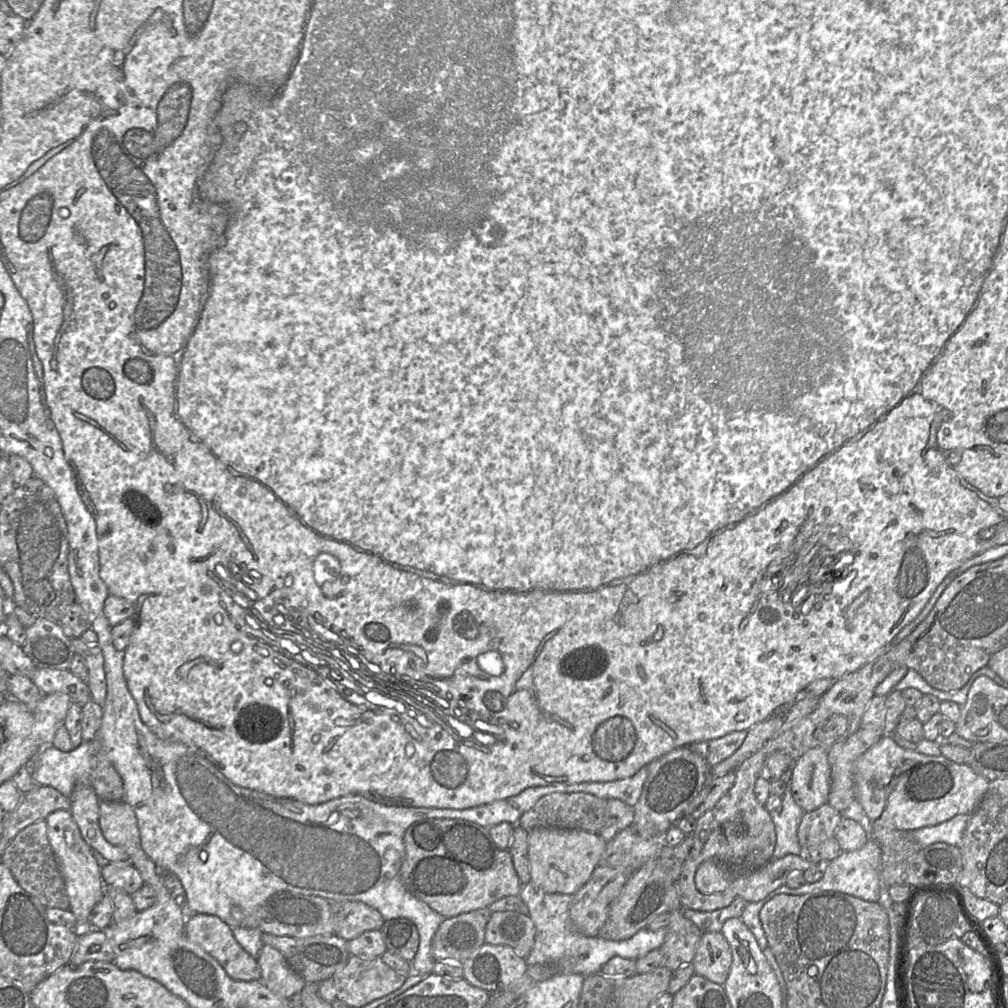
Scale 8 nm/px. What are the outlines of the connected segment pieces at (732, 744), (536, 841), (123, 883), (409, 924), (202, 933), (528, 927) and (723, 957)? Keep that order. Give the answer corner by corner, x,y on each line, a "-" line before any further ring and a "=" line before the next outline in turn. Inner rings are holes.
746,730
733,731
720,738
693,743
688,747
700,754
713,767
730,757
741,746
746,736
=
535,827
527,832
531,882
550,894
576,893
598,866
607,843
598,834
580,829
=
129,860
110,862
101,869
101,877
105,886
122,889
129,895
144,885
140,873
=
402,917
386,920
380,931
388,951
412,962
419,947
419,933
411,920
=
194,914
187,917
185,923
187,938
199,945
204,951
215,958
225,972
234,980
260,980
261,969
257,958
252,957
235,939
232,929
219,917
210,914
=
495,911
485,929
485,943
506,945
526,959
535,943
536,928
529,915
516,911
=
702,933
691,963
695,973
717,984
723,984
731,963
731,948
723,934

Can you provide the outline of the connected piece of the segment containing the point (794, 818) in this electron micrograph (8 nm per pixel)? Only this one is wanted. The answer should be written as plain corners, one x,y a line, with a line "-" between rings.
788,784
787,791
782,796
781,806
769,812
776,832
773,859
782,858
787,854
805,855
797,837
803,813
803,809
794,801

